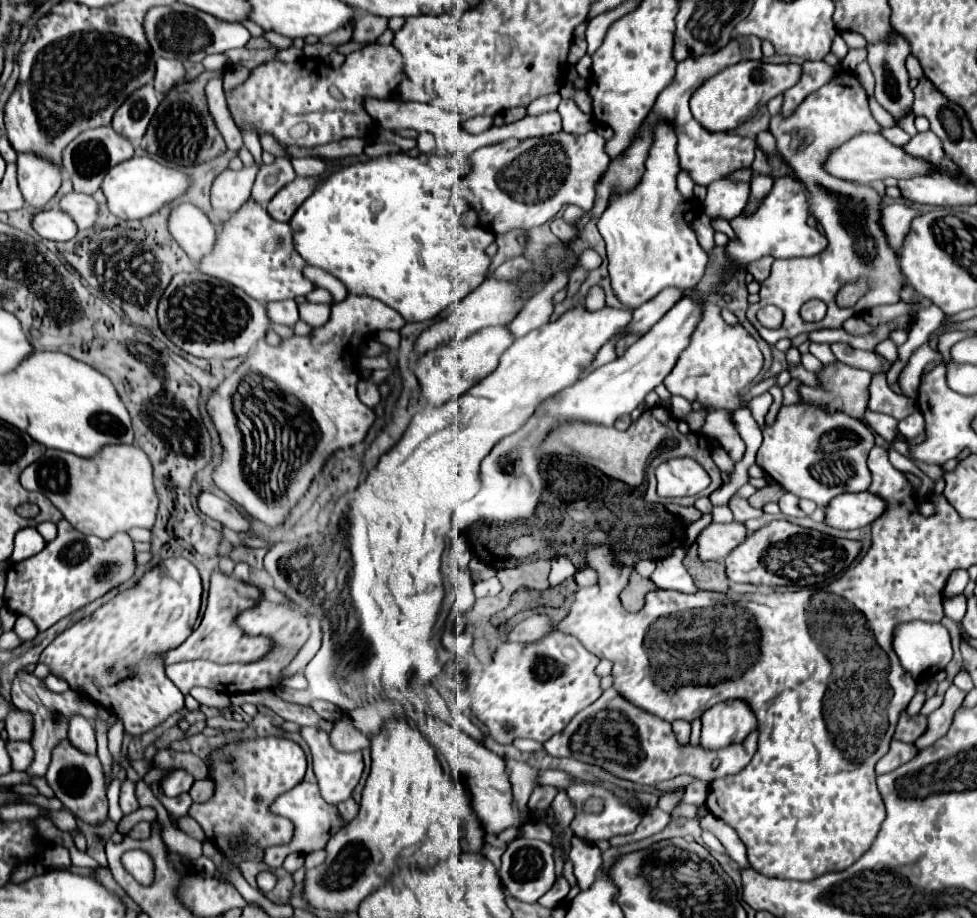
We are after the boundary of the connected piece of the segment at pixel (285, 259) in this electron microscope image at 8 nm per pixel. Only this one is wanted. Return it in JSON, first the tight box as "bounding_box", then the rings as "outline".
{"bounding_box":[199,200,315,304],"outline":[[[249,200],[217,232],[217,244],[199,264],[199,270],[245,290],[261,304],[307,296],[315,284],[303,274],[305,260],[295,252],[291,226],[277,222],[265,208]]]}

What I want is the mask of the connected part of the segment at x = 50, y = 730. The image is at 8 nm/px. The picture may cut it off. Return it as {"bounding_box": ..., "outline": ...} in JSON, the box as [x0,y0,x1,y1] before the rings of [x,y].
{"bounding_box":[11,672,97,776],"outline":[[[17,672],[15,680],[13,680],[13,688],[11,688],[11,702],[23,710],[23,712],[29,712],[33,716],[33,722],[35,722],[35,732],[33,732],[33,738],[31,738],[31,744],[33,744],[33,750],[35,750],[35,760],[31,764],[31,768],[27,770],[29,774],[39,774],[43,776],[47,772],[47,766],[49,766],[49,760],[51,760],[51,750],[53,746],[57,746],[63,738],[67,738],[67,724],[69,724],[69,718],[71,714],[83,714],[87,720],[95,720],[97,716],[97,710],[93,706],[93,702],[89,702],[87,698],[83,698],[79,692],[71,690],[71,696],[65,696],[65,694],[57,694],[57,692],[51,692],[43,678],[37,678],[35,674],[31,672]]]}

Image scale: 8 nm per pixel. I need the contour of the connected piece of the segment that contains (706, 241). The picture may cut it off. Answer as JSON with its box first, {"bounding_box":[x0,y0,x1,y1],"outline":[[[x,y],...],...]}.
{"bounding_box":[691,212,713,254],"outline":[[[701,212],[695,220],[693,220],[693,224],[691,224],[691,228],[693,228],[693,232],[695,232],[695,236],[697,236],[697,240],[699,240],[699,244],[701,244],[701,248],[703,250],[707,250],[707,254],[713,250],[713,228],[711,228],[711,224],[709,224],[711,220],[709,220],[709,216],[705,214],[705,212]]]}

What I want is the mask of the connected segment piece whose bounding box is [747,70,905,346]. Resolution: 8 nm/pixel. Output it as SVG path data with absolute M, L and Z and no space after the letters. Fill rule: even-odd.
M839 70L839 74L829 84L809 94L791 118L771 118L771 134L777 140L777 150L793 170L795 178L803 184L809 200L809 216L813 216L825 228L825 236L829 240L827 248L813 258L775 260L769 278L761 282L761 302L749 306L747 318L757 328L761 338L771 346L775 346L781 338L795 338L817 328L841 328L841 324L851 316L857 316L879 304L897 304L901 300L905 278L899 270L899 256L893 252L893 248L889 248L889 240L885 240L883 234L885 230L879 224L883 196L873 186L849 184L847 180L837 180L825 172L825 156L829 156L837 144L845 144L845 140L851 140L861 132L881 132L881 126L869 110L865 90L861 88L857 76L847 70ZM859 278L869 282L867 294L861 296L855 306L837 306L835 296L843 284ZM811 298L823 300L827 304L827 314L821 322L805 322L799 314L801 306ZM767 304L781 308L785 314L783 326L779 330L761 326L755 316L757 310Z

